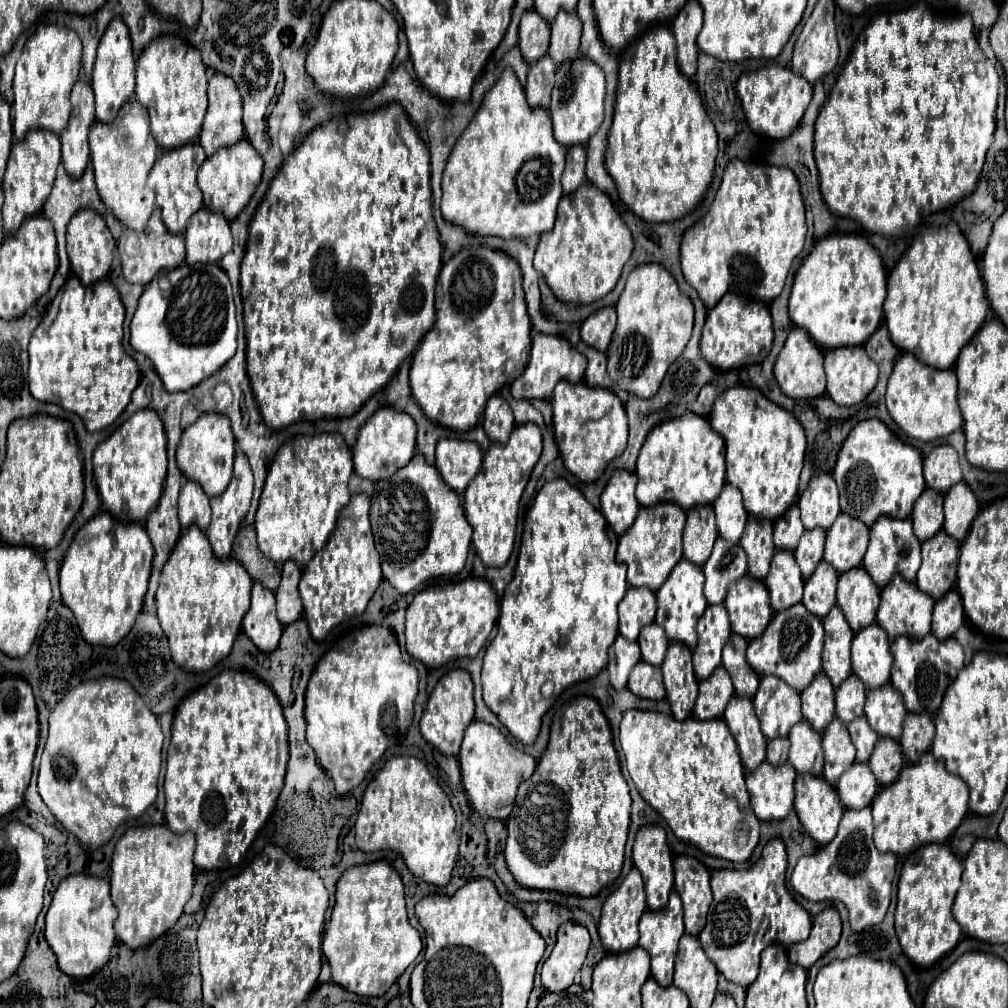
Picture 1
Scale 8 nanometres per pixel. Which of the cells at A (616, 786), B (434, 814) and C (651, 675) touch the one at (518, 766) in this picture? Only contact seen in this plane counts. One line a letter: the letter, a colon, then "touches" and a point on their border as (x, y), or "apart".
A: touches (517, 789)
B: apart
C: apart

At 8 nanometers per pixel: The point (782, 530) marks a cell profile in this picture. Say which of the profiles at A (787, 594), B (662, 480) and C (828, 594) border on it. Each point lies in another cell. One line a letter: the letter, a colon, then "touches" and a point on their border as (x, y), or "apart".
A: touches (786, 549)
B: apart
C: apart

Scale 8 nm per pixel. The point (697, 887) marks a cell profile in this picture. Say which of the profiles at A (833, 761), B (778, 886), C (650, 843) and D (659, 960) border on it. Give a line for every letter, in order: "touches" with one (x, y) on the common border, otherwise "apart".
A: apart
B: touches (709, 905)
C: touches (673, 872)
D: touches (682, 908)

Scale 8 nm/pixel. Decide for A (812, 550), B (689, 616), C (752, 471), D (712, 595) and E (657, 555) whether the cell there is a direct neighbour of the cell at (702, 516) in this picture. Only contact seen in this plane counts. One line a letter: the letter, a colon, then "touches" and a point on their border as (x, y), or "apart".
A: apart
B: touches (692, 561)
C: apart
D: touches (710, 552)
E: touches (683, 534)

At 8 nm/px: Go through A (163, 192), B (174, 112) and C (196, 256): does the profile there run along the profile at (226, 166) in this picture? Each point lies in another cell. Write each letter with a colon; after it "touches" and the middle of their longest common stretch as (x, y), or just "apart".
A: touches (197, 183)
B: apart
C: touches (217, 209)

